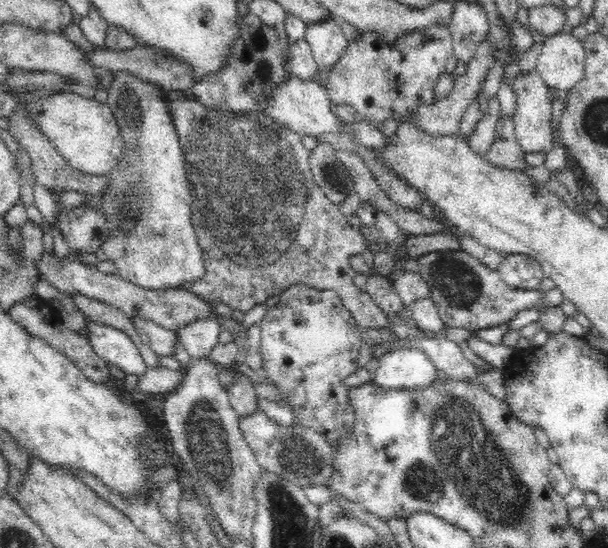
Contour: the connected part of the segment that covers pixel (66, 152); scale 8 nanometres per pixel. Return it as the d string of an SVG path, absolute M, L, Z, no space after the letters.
M64 91L34 100L27 106L29 118L39 126L42 134L50 140L74 170L102 176L118 162L123 141L120 140L116 117L106 104Z

